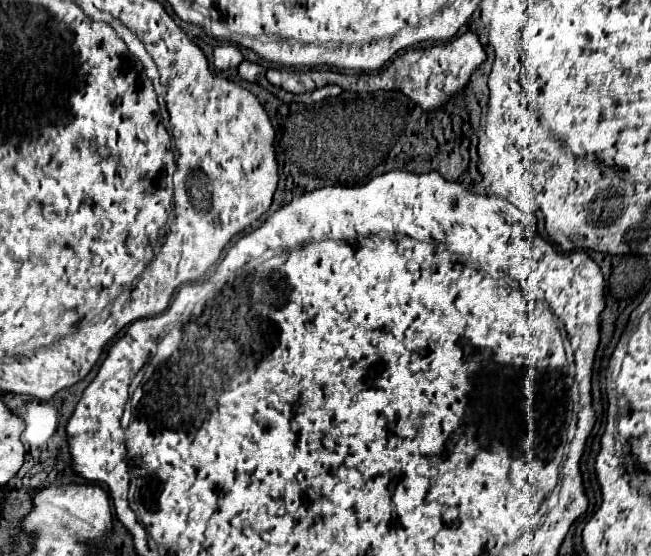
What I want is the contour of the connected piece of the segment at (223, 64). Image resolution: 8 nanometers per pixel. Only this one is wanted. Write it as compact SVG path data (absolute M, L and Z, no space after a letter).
M219 46L213 52L213 64L219 70L227 70L227 68L237 68L243 62L243 54L239 52L237 46Z

